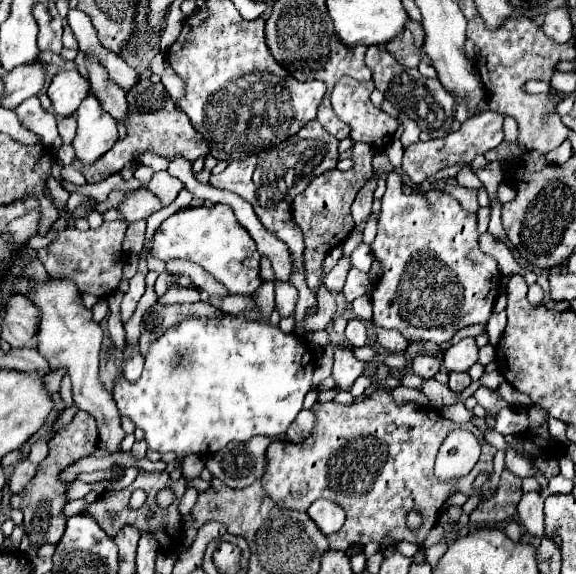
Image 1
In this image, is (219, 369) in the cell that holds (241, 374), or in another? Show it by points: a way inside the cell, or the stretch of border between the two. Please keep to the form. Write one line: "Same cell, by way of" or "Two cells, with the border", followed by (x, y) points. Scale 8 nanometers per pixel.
Same cell, by way of (230, 374)

